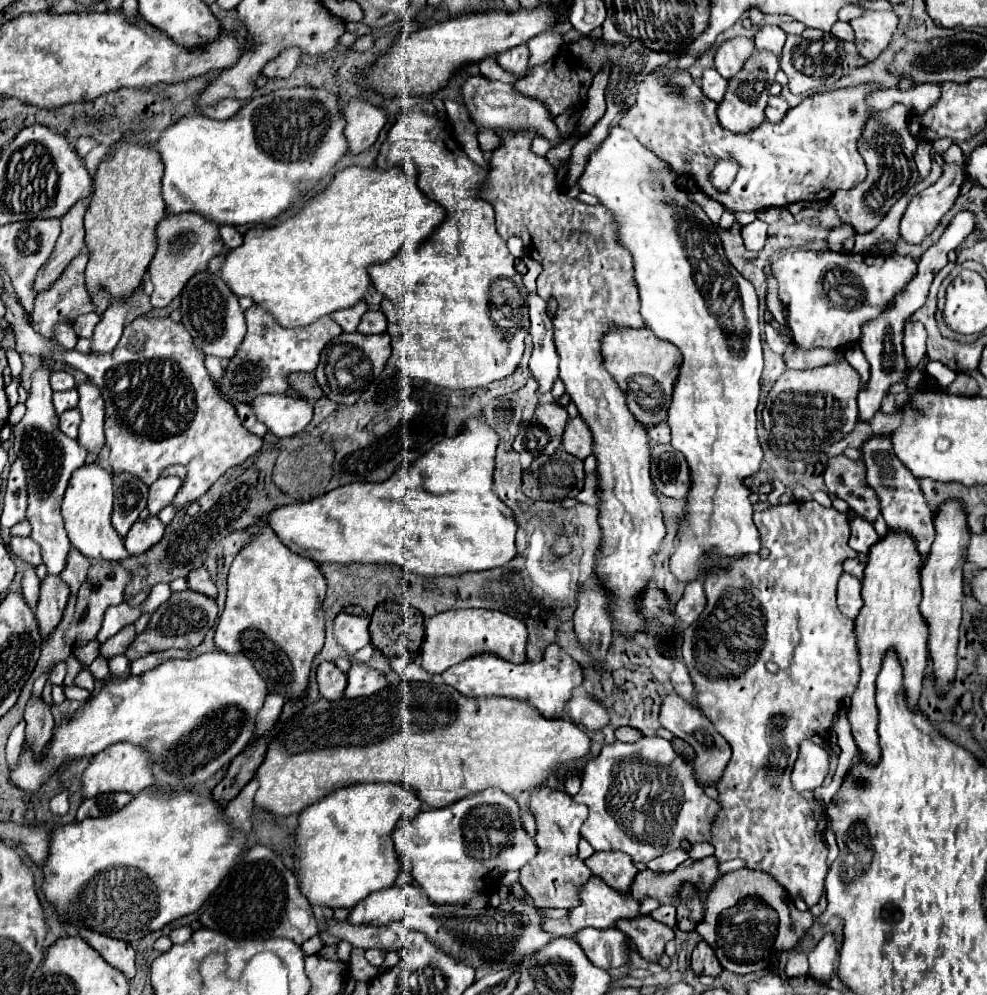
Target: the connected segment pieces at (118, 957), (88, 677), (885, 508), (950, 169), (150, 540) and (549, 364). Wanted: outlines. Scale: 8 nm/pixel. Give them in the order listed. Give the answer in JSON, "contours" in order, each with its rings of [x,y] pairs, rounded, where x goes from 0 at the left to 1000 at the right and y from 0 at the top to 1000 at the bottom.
{"contours":[[[[77,933],[77,935],[91,951],[95,951],[97,957],[101,957],[107,963],[107,967],[111,967],[116,973],[124,975],[130,983],[136,983],[136,979],[138,979],[138,971],[136,971],[138,955],[130,947],[103,941],[103,939],[89,935],[89,933]]],[[[85,671],[85,673],[81,673],[81,677],[77,679],[75,687],[93,695],[93,693],[95,693],[95,687],[97,687],[97,681],[91,677],[91,673],[89,673],[89,671]]],[[[886,436],[881,438],[873,450],[873,464],[877,468],[877,482],[886,494],[890,494],[892,503],[892,515],[900,527],[902,533],[920,535],[928,541],[930,555],[938,563],[942,555],[942,547],[946,545],[946,519],[942,515],[942,509],[938,507],[938,501],[934,498],[932,482],[914,468],[910,458],[906,458],[906,448],[902,448],[902,436]]],[[[965,145],[958,153],[956,153],[956,175],[952,177],[952,181],[944,187],[940,187],[938,191],[934,191],[932,195],[928,195],[924,199],[924,203],[920,205],[914,223],[912,223],[912,235],[920,245],[932,245],[938,237],[944,235],[944,231],[950,227],[950,223],[954,221],[954,217],[967,207],[969,199],[973,197],[973,189],[979,181],[979,161],[975,157],[975,151]]],[[[150,519],[148,523],[138,523],[132,535],[126,541],[128,553],[132,557],[144,557],[154,547],[158,547],[166,537],[166,527],[158,519]]],[[[539,293],[535,297],[537,308],[537,338],[541,342],[541,352],[537,358],[539,378],[545,382],[545,394],[551,396],[559,390],[565,380],[565,352],[561,350],[561,330],[553,316],[553,304]]]]}

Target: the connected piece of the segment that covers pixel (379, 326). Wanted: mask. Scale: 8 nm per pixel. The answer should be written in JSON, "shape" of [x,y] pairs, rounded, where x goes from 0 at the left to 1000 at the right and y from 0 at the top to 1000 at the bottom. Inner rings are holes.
{"shape":[[[371,314],[365,328],[365,336],[389,336],[391,334],[391,318],[387,314]]]}

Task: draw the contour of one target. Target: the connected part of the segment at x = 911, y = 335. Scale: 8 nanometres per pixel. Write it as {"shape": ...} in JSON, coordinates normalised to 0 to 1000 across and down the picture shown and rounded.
{"shape":[[[918,322],[918,330],[916,330],[916,358],[922,370],[926,370],[932,360],[938,356],[938,330],[930,324]]]}

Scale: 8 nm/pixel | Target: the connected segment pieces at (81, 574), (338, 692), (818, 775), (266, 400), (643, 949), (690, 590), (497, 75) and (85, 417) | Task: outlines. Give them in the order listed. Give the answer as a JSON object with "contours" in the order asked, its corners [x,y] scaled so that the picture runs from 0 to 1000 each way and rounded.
{"contours":[[[[73,551],[73,553],[69,555],[67,569],[65,569],[65,573],[61,575],[61,579],[63,579],[63,583],[65,583],[67,587],[71,587],[71,591],[73,591],[75,597],[79,595],[79,591],[81,591],[83,585],[87,583],[89,571],[91,571],[91,563],[89,563],[87,559],[83,559],[79,553]]],[[[326,665],[320,673],[324,697],[330,704],[342,704],[347,702],[347,695],[351,691],[351,677],[340,671],[338,665]]],[[[821,744],[813,746],[809,764],[800,778],[802,792],[809,796],[815,796],[815,794],[827,794],[829,790],[833,790],[835,780],[839,778],[839,764],[841,760],[833,750]]],[[[261,398],[253,408],[259,420],[282,440],[302,436],[316,422],[316,408],[296,398]]],[[[650,921],[646,925],[630,925],[624,929],[626,935],[636,939],[636,943],[644,949],[646,957],[657,967],[667,967],[673,959],[673,951],[677,945],[683,945],[683,935],[671,927],[661,925],[659,921]]],[[[701,583],[699,587],[695,587],[693,599],[685,607],[685,617],[693,627],[701,627],[711,617],[713,609],[715,609],[713,589],[709,583]]],[[[494,56],[486,62],[486,72],[490,76],[494,76],[496,80],[509,80],[509,82],[521,82],[525,80],[525,76],[519,76],[517,72],[509,70],[505,64],[503,64],[503,56]]],[[[87,382],[79,390],[81,396],[81,406],[79,412],[83,416],[83,426],[79,434],[79,444],[89,452],[89,454],[101,454],[105,448],[105,402],[103,396],[99,394],[99,388],[95,384]]]]}

